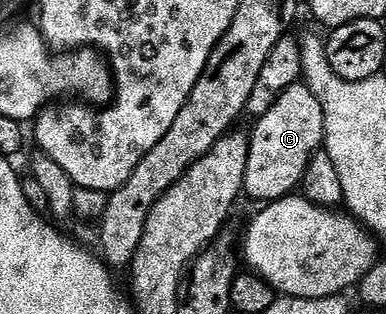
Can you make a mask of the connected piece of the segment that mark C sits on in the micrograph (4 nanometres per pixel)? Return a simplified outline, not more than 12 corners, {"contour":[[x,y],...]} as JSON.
{"contour":[[300,81],[249,131],[246,198],[300,190],[324,146],[321,101]]}

